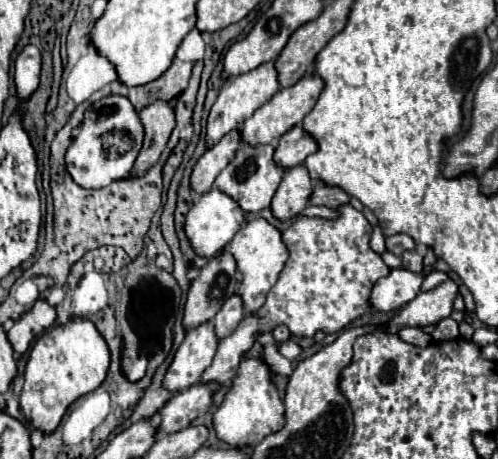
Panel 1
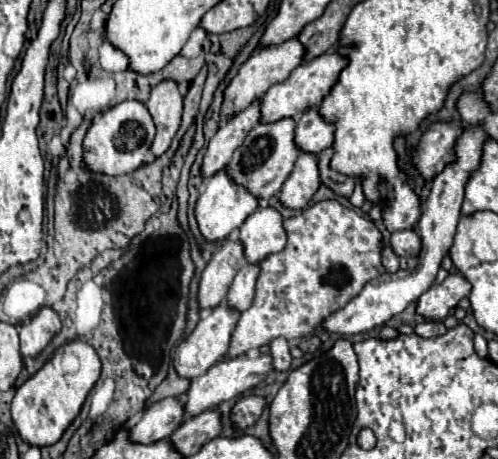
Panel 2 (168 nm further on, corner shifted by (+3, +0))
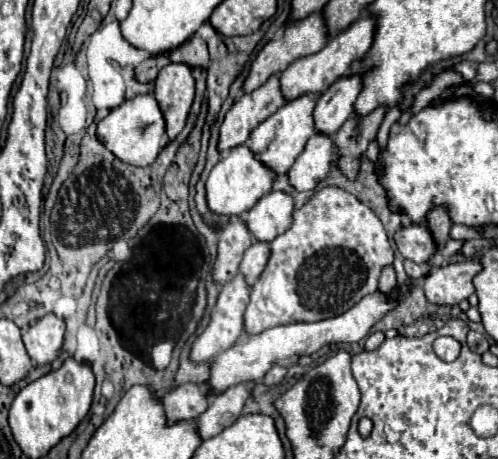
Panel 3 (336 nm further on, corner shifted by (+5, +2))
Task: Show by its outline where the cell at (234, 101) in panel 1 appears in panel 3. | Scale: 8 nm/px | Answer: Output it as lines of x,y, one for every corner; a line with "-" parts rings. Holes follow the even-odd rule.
312,14
304,20
298,20
298,22
292,22
286,26
286,32
282,36
282,40
270,40
254,58
252,66
250,66
250,72
242,84
242,92
252,92
256,88
260,88
272,74
276,72
284,72
294,60
302,58
302,56
310,56
314,52
318,52
324,44
328,42
328,32
326,32
326,24
322,20
320,14

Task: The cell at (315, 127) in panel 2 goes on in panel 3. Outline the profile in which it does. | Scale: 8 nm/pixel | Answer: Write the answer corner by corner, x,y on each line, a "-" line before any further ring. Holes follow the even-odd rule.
344,76
322,92
314,106
314,130
334,136
348,116
354,114
354,100
360,88
358,76

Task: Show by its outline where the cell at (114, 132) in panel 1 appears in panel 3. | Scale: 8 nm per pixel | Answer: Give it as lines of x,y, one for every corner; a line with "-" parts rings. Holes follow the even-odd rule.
150,92
150,94
136,96
132,100
122,102
106,118
98,122
96,136
116,158
120,158
126,164
132,164
132,166
152,164
160,152
160,140
166,136
164,118
154,94

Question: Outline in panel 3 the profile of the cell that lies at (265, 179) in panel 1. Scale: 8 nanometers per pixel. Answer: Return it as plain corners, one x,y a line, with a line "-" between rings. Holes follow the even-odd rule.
304,94
282,108
278,108
270,118
260,122
248,136
246,146
248,150
260,160
264,166
268,166
276,176
288,174
290,166
298,158
298,154
304,150
306,140
314,134
314,124
312,124
312,110
314,110
314,98
312,94

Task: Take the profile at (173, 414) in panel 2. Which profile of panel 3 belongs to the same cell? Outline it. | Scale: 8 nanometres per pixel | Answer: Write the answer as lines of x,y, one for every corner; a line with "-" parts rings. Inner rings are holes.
180,384
162,398
166,424
176,424
180,420
194,420
208,408
206,386
202,384

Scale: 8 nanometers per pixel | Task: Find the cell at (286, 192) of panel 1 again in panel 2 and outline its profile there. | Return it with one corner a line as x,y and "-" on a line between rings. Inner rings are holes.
302,152
294,164
292,174
286,178
280,200
286,208
302,210
308,206
314,192
320,188
320,174
318,174
318,156
310,152

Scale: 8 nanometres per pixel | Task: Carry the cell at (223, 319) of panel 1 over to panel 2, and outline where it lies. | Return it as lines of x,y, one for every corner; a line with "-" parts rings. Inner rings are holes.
246,264
234,276
234,282
232,282
230,292
228,292
228,304
234,306
238,312
246,310
246,306
252,304
258,276
260,276
258,264

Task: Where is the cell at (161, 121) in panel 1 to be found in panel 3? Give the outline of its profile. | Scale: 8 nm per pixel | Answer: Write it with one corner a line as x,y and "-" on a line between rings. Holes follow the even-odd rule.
164,66
154,82
154,96
166,120
168,140
174,140
186,124
186,116
194,100
194,78
190,66

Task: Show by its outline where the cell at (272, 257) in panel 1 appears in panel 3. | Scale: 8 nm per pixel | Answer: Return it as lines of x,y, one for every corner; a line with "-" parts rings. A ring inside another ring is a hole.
284,192
264,194
246,214
246,226
258,242
272,242
292,224
294,200

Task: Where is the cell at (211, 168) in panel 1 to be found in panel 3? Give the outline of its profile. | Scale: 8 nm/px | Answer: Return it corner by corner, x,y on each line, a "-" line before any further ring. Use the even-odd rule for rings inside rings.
270,76
266,84
256,88
250,94
244,94
226,114
222,126
220,126
220,138
218,138
218,150
226,152
230,148
236,148
238,144
244,144
248,134
270,114
274,114
284,104
284,98
280,94
280,82
278,76

